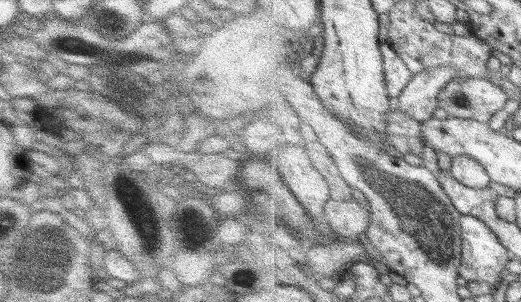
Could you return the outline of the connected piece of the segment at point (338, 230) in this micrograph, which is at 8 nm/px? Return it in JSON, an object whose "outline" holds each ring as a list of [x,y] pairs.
{"outline":[[[331,200],[327,206],[328,224],[342,240],[359,240],[361,234],[366,234],[372,223],[372,211],[370,204],[364,205],[359,200]]]}

